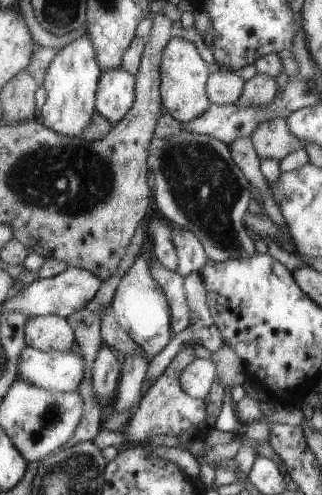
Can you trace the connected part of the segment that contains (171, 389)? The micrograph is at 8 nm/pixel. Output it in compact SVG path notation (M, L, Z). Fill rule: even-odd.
M173 357L168 367L161 373L161 376L149 386L147 392L137 405L137 410L130 416L127 426L123 429L123 435L128 445L144 443L154 435L167 435L179 437L186 432L192 439L204 440L209 432L205 422L205 405L203 399L189 397L180 387L180 374L185 367L179 357Z

